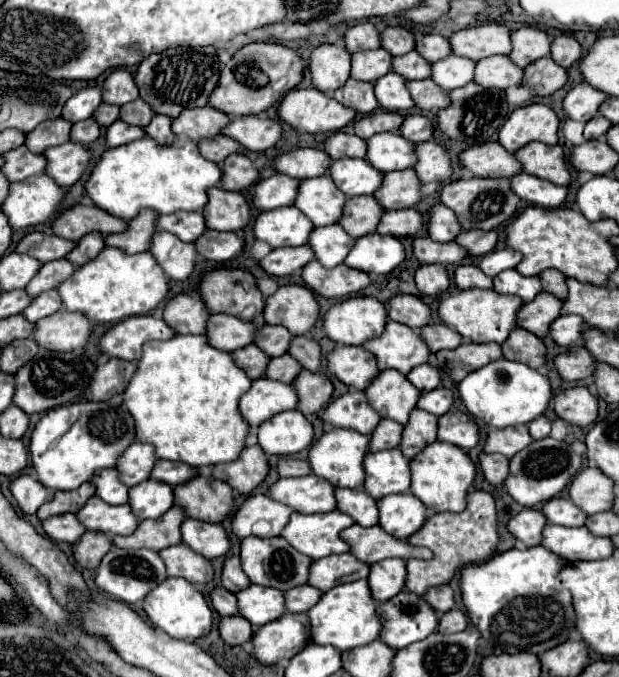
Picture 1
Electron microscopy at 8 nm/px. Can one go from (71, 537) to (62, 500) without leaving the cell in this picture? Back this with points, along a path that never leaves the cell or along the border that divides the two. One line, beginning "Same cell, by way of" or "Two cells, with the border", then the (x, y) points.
Two cells, with the border (41, 521), (44, 521), (45, 519), (48, 519), (52, 516), (62, 515), (63, 513), (76, 514)

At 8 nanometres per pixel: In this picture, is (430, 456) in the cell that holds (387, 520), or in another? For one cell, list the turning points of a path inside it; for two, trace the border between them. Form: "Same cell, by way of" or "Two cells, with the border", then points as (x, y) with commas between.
Two cells, with the border (410, 492), (415, 497), (417, 497), (417, 499), (419, 499), (419, 501), (421, 501), (423, 505), (425, 505), (429, 514)

